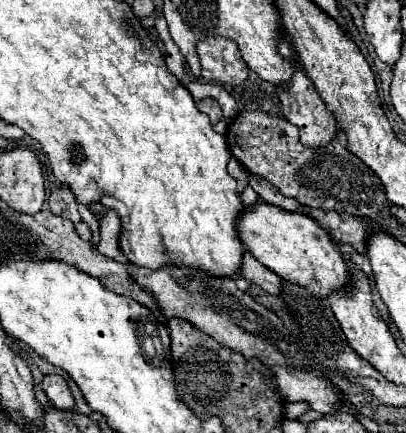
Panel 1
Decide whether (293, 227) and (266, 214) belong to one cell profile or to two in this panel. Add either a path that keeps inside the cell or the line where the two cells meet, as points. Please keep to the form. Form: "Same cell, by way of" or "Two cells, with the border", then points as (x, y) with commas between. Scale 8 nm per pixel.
Same cell, by way of (280, 220)

